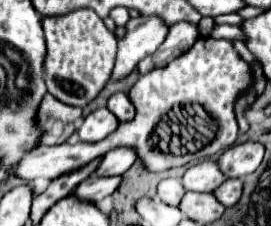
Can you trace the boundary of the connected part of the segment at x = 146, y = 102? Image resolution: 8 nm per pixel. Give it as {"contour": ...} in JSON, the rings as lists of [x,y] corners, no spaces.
{"contour":[[[198,38],[184,56],[178,56],[164,68],[156,68],[150,74],[140,76],[140,80],[132,86],[128,98],[136,106],[134,120],[118,124],[108,138],[94,144],[64,142],[60,146],[38,146],[30,156],[20,160],[16,176],[34,180],[35,198],[46,190],[49,180],[80,170],[120,146],[132,148],[148,172],[164,172],[192,160],[210,158],[236,142],[238,122],[234,104],[252,86],[252,82],[254,74],[248,62],[234,48],[232,40]]]}

